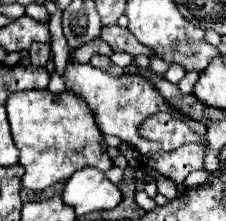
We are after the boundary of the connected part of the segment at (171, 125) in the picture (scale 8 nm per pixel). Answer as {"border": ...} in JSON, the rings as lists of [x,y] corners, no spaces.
{"border":[[[165,112],[149,116],[139,126],[139,132],[147,140],[159,142],[163,146],[163,150],[177,148],[177,140],[183,140],[181,144],[185,144],[185,142],[199,142],[199,140],[205,144],[205,138],[193,134],[193,130],[183,120],[177,120],[177,118],[173,118],[173,114],[165,114]]]}

